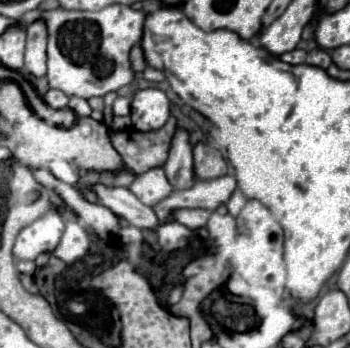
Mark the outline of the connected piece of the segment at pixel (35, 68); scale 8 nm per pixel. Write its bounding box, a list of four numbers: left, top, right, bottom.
[26,20,48,78]

